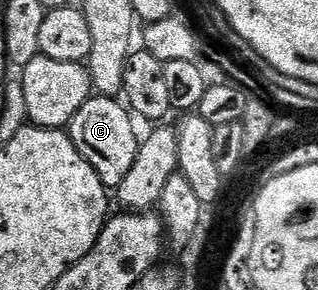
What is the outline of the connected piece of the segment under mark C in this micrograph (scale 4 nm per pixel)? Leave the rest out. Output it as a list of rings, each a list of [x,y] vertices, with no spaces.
[[[92,96],[73,116],[69,133],[73,144],[85,156],[85,160],[101,176],[104,186],[117,188],[125,176],[129,176],[129,168],[133,168],[133,160],[137,160],[141,134],[135,131],[136,119],[132,111],[122,101],[111,96]]]

